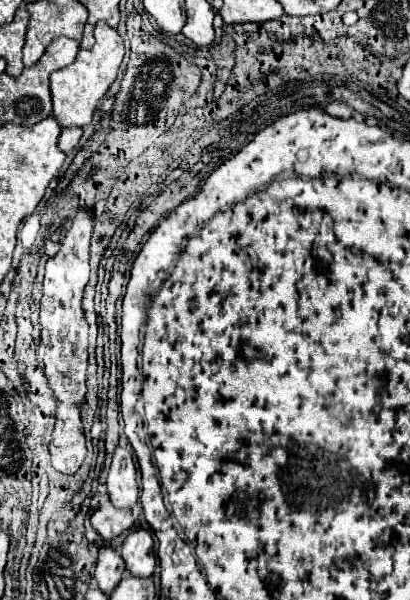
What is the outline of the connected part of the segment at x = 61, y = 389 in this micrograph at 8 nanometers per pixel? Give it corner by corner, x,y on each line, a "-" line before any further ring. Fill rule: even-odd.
78,213
68,229
60,251
48,259
44,275
44,295
40,301
40,325
44,345
44,373
56,401
56,425
50,441
52,465
60,473
72,475
86,457
86,435
80,411
86,403
86,369
88,369
88,323
82,309
82,295
88,283
90,265
88,249
92,235
92,215

